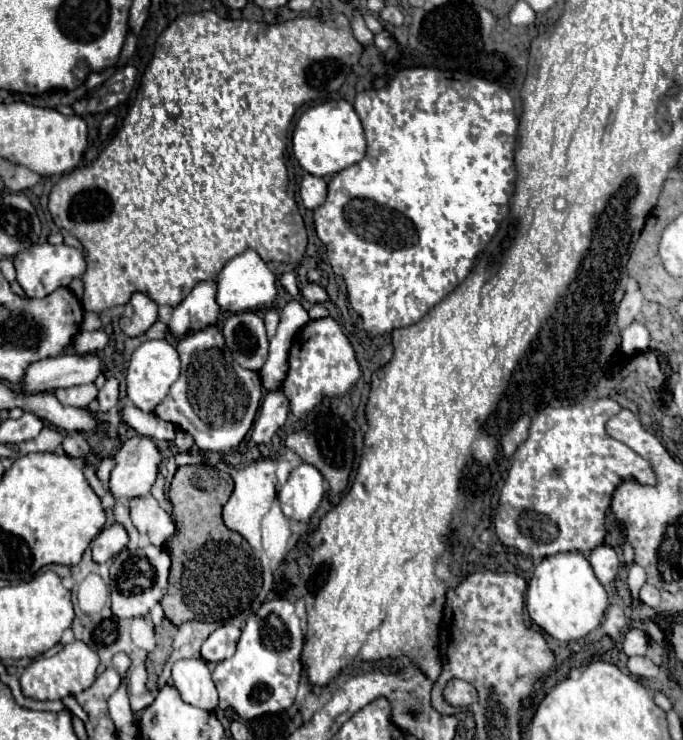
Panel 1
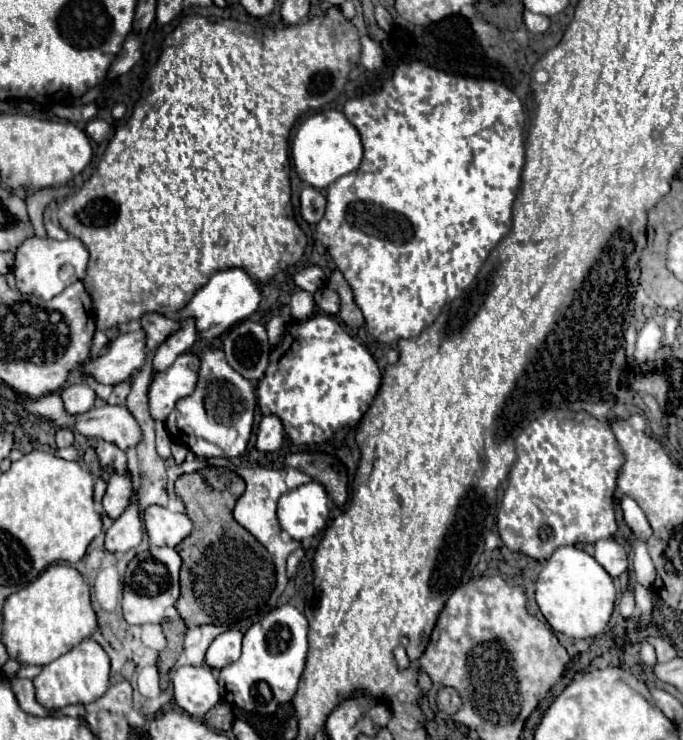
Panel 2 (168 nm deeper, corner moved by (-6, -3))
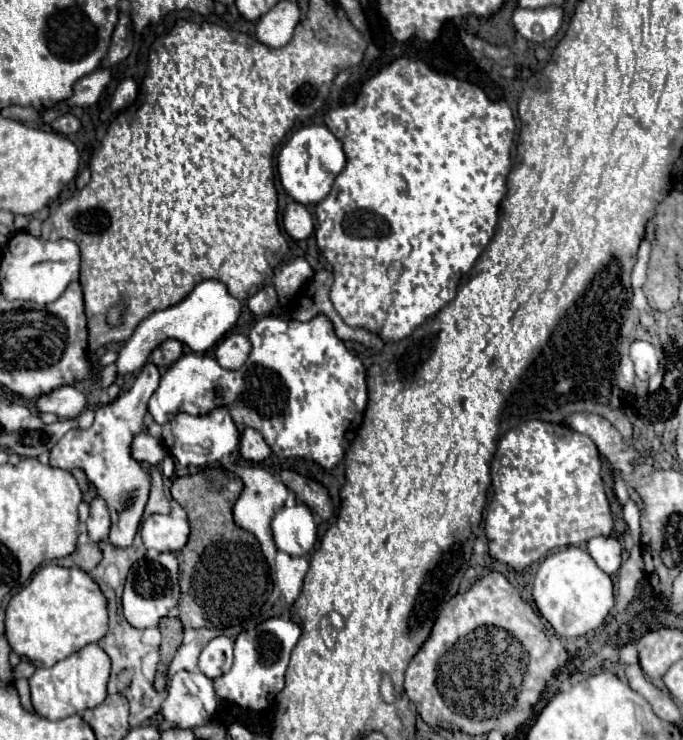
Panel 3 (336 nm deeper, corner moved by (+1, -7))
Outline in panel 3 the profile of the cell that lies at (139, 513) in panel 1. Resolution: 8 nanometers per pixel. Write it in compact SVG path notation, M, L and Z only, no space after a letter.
M150 515L140 529L146 549L180 551L188 541L188 519L174 519L170 515Z

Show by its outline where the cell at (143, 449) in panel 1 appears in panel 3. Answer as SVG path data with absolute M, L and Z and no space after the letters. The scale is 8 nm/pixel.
M96 497L92 503L90 503L90 517L86 521L86 527L88 527L88 535L92 541L106 541L108 539L108 531L110 531L110 513L108 513L108 507L106 503Z

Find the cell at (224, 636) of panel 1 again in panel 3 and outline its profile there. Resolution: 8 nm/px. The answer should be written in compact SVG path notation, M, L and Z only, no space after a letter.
M224 635L212 639L200 653L200 661L198 661L200 671L210 679L228 673L228 669L233 664L233 648L234 641Z

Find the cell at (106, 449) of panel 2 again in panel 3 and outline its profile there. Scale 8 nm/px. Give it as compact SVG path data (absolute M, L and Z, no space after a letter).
M146 363L130 391L126 391L124 395L118 395L112 403L98 407L96 419L88 429L68 431L50 451L52 467L64 469L64 471L72 471L80 467L86 473L88 483L96 487L98 497L106 501L110 519L112 519L110 543L116 547L132 545L146 501L148 501L150 473L142 467L142 463L138 463L132 457L130 445L132 445L132 439L144 429L148 399L158 389L158 383L160 383L158 367L154 363Z

